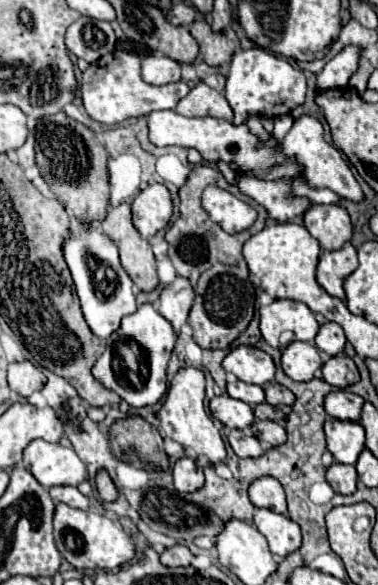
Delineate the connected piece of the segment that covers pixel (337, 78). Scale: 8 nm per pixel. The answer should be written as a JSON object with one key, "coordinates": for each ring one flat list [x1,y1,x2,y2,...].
{"coordinates":[[348,44,344,46,336,58,332,58,324,70,318,74,318,88,322,90,332,90,332,88,344,88,350,80,352,74,358,72,362,58,362,48]]}

